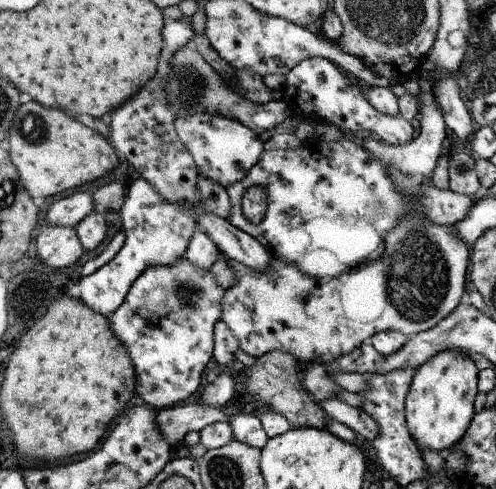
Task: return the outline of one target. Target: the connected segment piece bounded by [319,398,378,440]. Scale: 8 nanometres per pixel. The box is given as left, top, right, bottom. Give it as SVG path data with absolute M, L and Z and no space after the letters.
M337 398L319 404L324 408L328 418L338 420L368 440L378 438L378 424L362 408L352 407Z

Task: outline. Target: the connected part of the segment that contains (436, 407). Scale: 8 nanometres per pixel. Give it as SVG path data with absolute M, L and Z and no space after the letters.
M442 350L416 369L405 398L405 419L417 447L441 454L456 446L474 418L474 397L477 390L478 367L464 350Z

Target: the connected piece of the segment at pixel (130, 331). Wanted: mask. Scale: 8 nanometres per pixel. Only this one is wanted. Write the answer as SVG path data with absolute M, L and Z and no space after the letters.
M182 258L174 266L150 266L133 282L124 304L112 314L109 322L114 334L126 346L133 366L137 368L137 392L139 400L155 410L166 410L176 404L184 404L192 394L197 394L202 382L202 372L212 358L214 326L221 320L222 298L225 290L209 270L200 270L192 262Z

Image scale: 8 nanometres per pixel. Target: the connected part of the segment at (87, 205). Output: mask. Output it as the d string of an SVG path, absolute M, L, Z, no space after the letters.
M74 192L56 201L48 208L46 224L52 226L75 227L94 211L94 200L89 192Z

